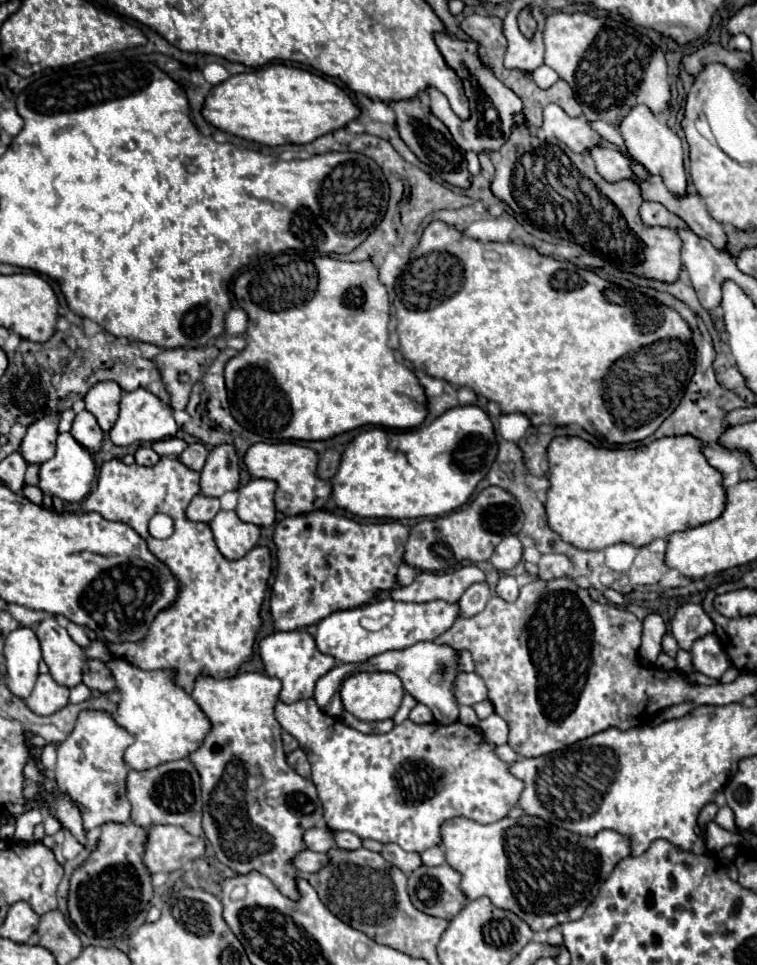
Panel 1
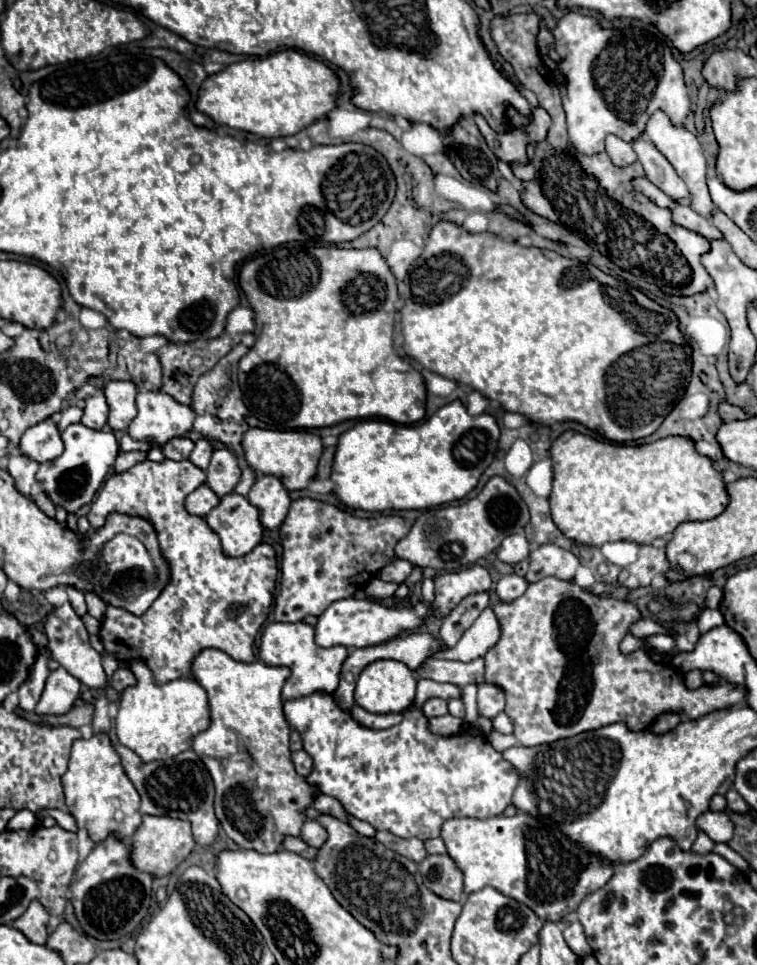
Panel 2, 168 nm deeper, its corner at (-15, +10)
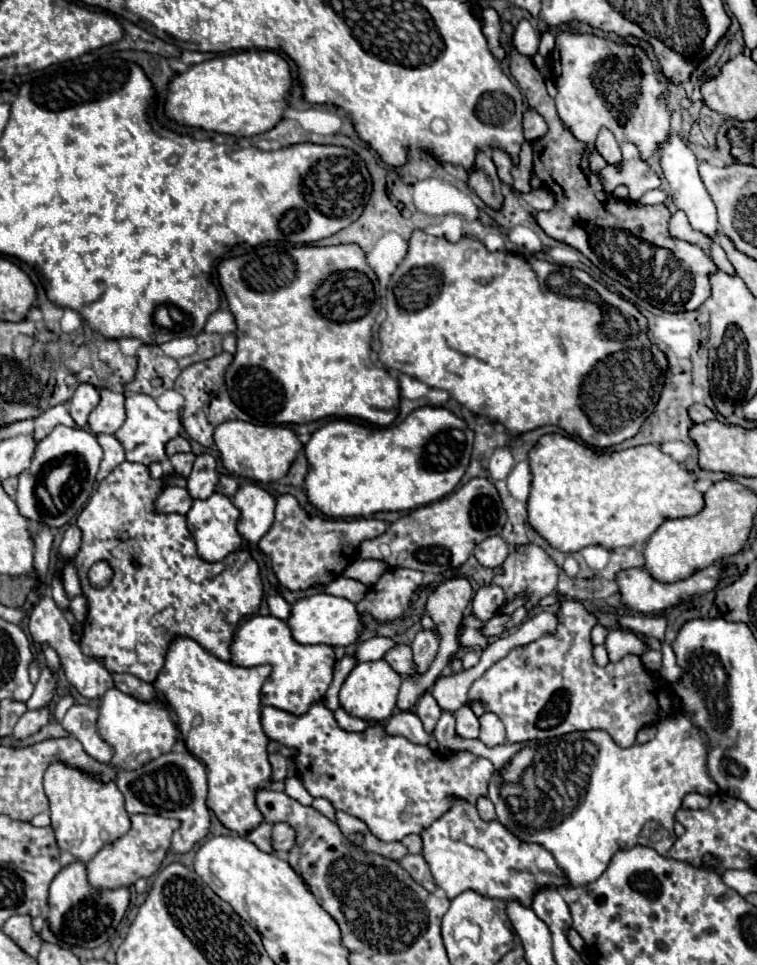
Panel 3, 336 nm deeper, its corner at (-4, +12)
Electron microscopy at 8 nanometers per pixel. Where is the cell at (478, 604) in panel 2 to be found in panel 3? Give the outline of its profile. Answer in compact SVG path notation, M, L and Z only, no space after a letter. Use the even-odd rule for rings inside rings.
M422 630L416 634L414 642L410 644L412 654L414 654L412 660L414 660L414 668L416 668L414 674L424 674L430 668L432 660L436 658L438 644L440 644L440 638L432 630Z

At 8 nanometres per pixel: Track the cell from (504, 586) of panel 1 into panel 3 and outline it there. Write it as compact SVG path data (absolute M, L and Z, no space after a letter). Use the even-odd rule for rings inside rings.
M482 586L472 598L472 616L486 622L496 616L504 606L504 590L500 586Z

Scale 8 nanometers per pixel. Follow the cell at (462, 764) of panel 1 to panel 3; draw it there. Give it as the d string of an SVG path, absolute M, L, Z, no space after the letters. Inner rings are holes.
M322 702L312 704L312 708L304 716L292 716L284 710L264 706L262 728L270 740L298 750L298 756L294 760L296 774L302 778L306 790L314 798L326 798L336 810L348 812L364 820L368 828L372 828L372 834L384 842L402 840L408 834L420 834L450 808L452 794L474 804L478 796L486 794L488 780L492 776L492 764L480 756L462 752L444 758L438 752L432 752L428 746L412 744L402 736L388 736L382 724L370 726L364 732L344 732L336 724L334 714L324 708Z

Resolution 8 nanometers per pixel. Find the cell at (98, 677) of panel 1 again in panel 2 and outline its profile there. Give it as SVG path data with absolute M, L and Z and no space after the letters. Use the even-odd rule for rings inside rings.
M119 666L119 668L115 670L115 674L113 674L111 686L113 686L117 692L121 692L121 690L125 690L127 686L133 686L133 684L135 684L135 676L131 674L131 670L125 668L125 666Z

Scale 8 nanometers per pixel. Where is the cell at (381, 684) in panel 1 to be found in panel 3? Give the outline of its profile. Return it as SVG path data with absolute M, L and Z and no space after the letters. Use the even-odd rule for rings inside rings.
M384 660L356 664L340 688L340 706L348 714L362 718L366 722L384 722L396 710L396 696L398 696L400 684L402 684L402 676L394 672L390 664Z

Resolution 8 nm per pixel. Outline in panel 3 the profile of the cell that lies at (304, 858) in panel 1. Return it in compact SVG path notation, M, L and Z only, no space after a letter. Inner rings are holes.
M262 822L260 826L252 828L252 830L246 834L246 838L248 838L252 844L256 844L260 850L264 850L264 852L272 852L272 844L270 844L270 832L272 832L272 824Z

